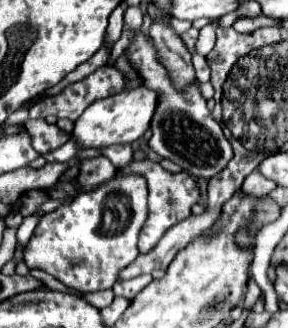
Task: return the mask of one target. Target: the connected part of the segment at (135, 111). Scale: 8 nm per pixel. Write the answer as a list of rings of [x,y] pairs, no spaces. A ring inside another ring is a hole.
[[[136,87],[130,91],[122,91],[118,95],[112,95],[108,99],[94,101],[82,115],[80,119],[74,121],[72,129],[72,139],[80,149],[88,147],[110,147],[110,145],[126,145],[144,135],[144,131],[150,125],[152,113],[156,109],[156,93],[144,87]]]

